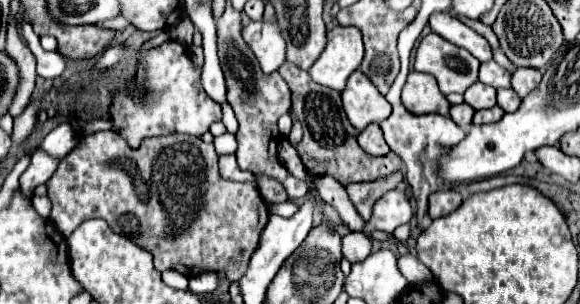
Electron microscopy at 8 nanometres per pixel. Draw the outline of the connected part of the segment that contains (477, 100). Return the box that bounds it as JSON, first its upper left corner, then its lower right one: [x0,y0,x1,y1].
[464,82,496,110]

